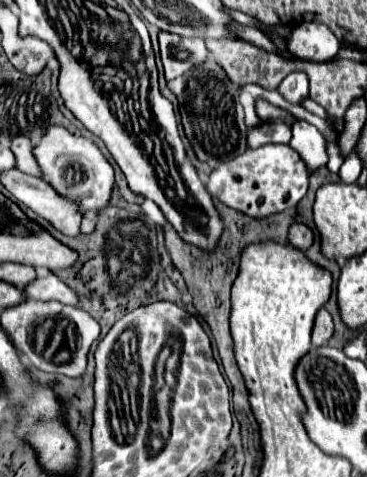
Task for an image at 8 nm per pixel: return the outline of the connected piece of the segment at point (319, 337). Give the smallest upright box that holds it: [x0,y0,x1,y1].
[312,307,334,345]

